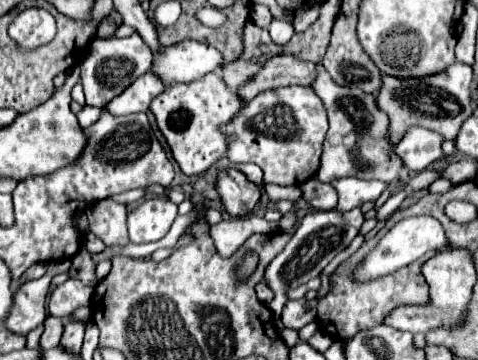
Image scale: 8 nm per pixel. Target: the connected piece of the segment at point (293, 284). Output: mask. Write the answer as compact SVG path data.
M313 210L311 214L307 214L299 228L295 230L291 242L283 248L281 254L277 254L277 258L273 258L263 274L263 280L267 282L267 286L273 290L273 300L269 304L271 312L275 318L281 316L281 310L285 306L287 298L287 288L297 288L305 282L309 282L311 278L319 276L323 272L323 268L335 258L335 254L339 254L343 248L347 248L351 244L351 240L357 236L359 228L363 224L363 212L357 210L349 210L349 212L337 212L337 210Z

